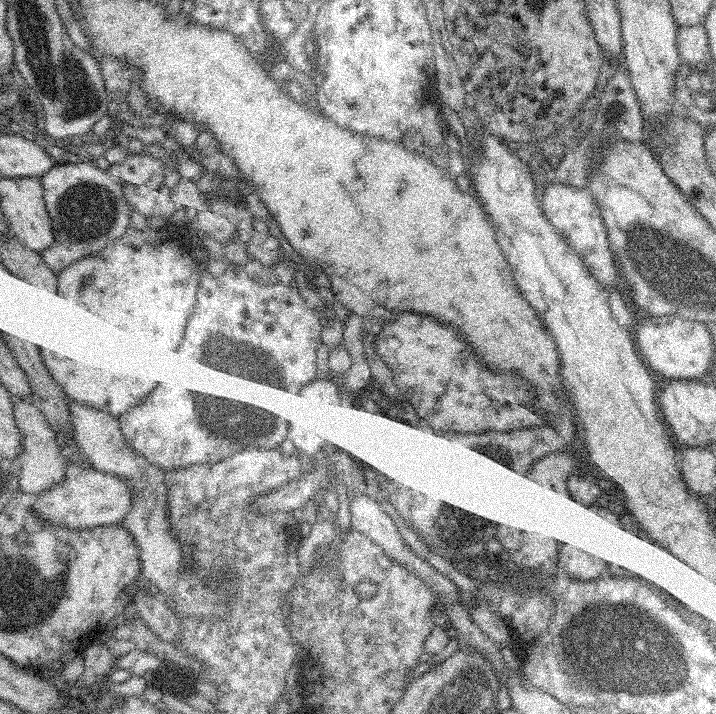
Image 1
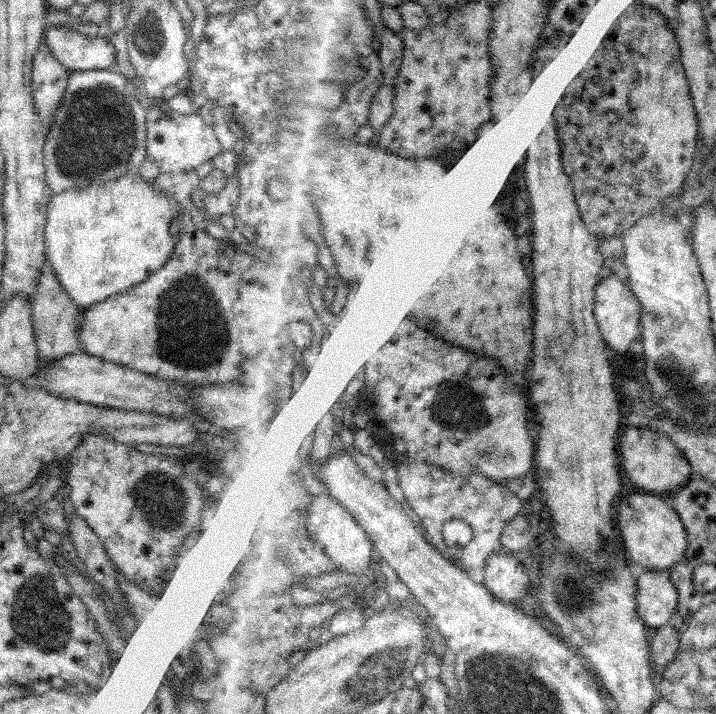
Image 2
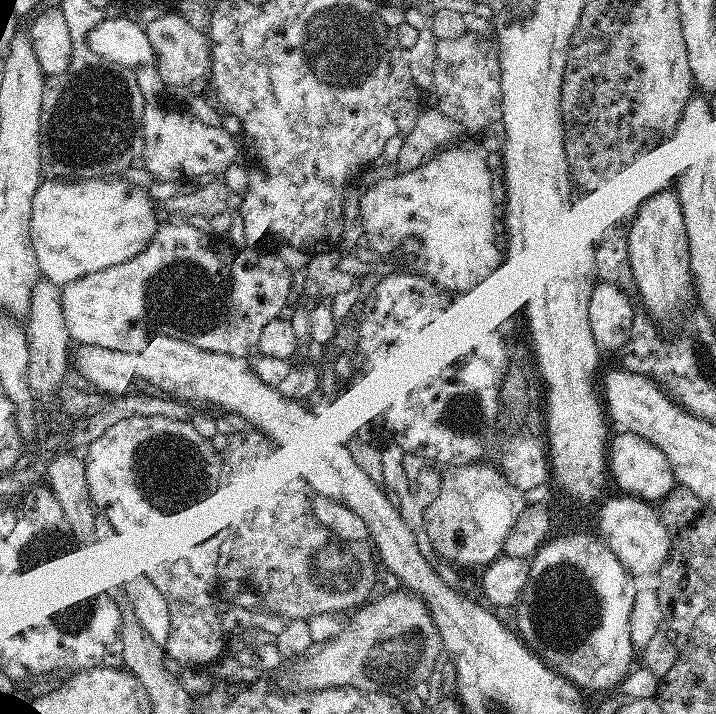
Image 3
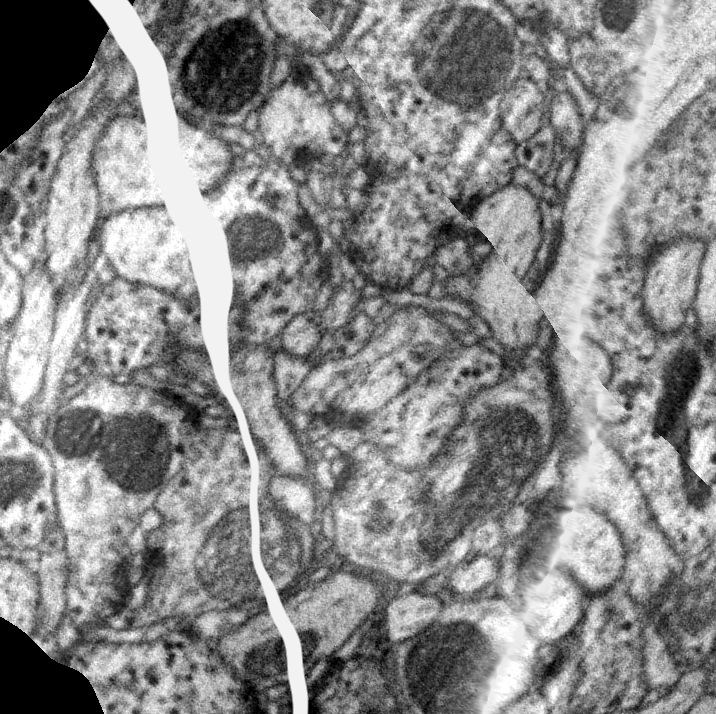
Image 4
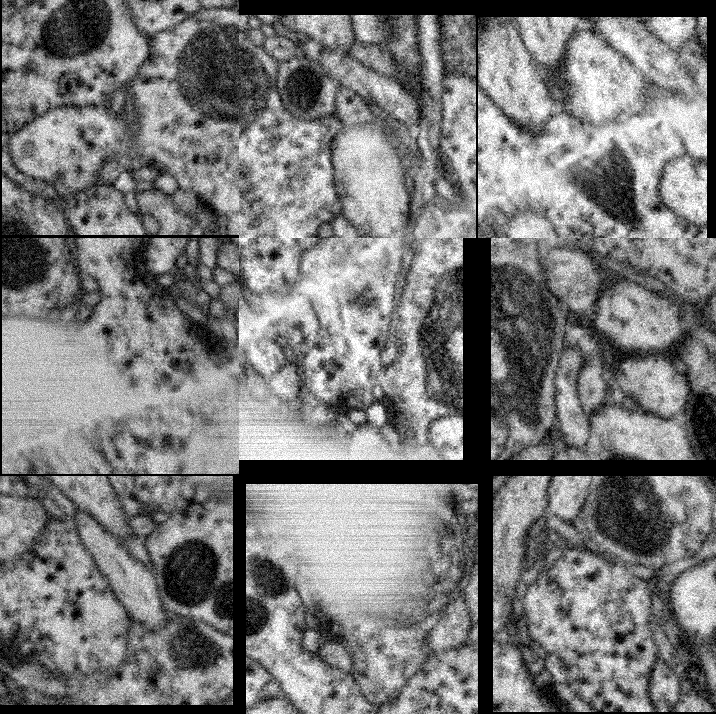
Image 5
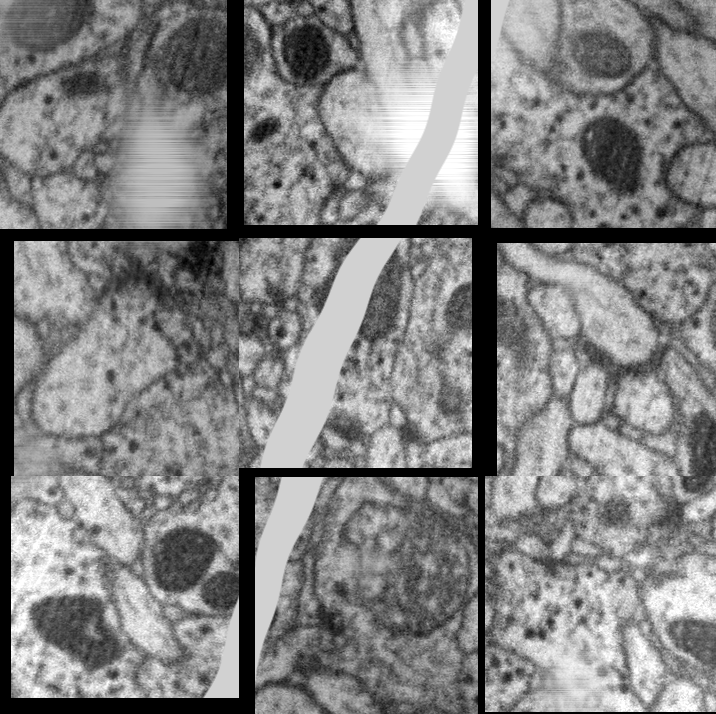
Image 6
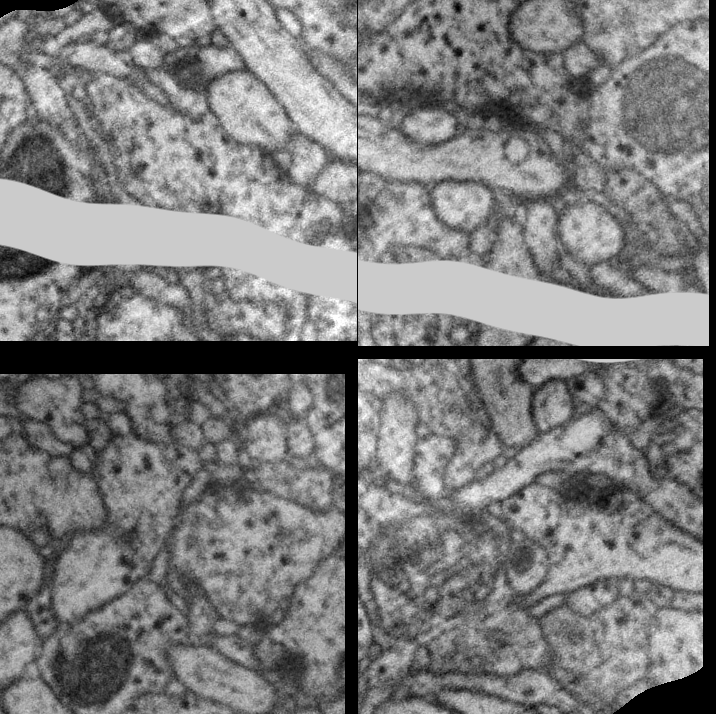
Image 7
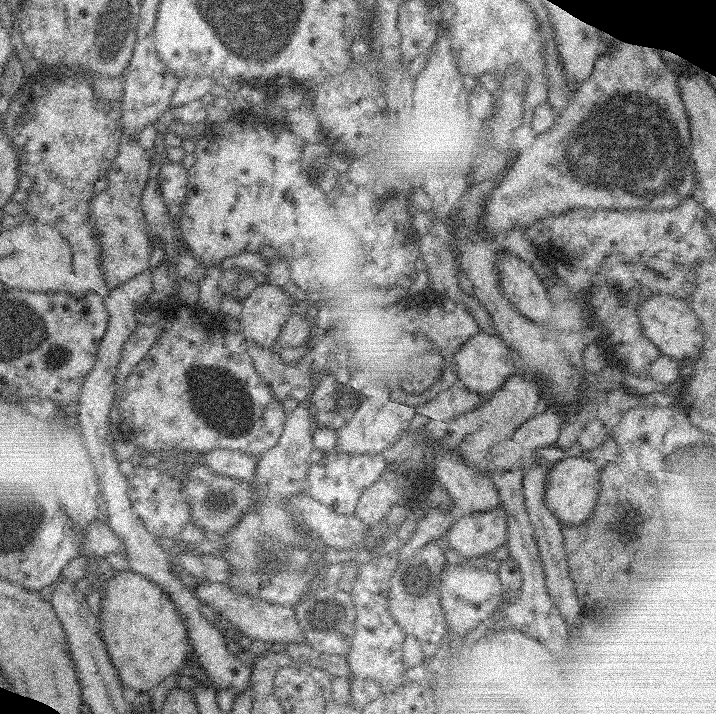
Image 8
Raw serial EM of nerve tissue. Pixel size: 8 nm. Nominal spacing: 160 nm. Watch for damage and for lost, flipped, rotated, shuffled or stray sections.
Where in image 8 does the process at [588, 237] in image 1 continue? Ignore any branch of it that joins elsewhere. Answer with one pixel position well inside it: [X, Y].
[525, 290]

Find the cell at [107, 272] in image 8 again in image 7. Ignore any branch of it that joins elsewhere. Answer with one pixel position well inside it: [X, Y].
[42, 437]

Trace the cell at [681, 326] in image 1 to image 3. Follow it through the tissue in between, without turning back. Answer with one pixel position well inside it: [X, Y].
[639, 467]

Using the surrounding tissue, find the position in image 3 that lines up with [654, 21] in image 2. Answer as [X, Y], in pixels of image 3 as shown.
[662, 17]

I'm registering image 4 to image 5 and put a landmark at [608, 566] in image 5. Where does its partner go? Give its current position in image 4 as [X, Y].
[389, 689]

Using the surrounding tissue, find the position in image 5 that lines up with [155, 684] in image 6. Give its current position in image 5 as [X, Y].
[171, 696]

